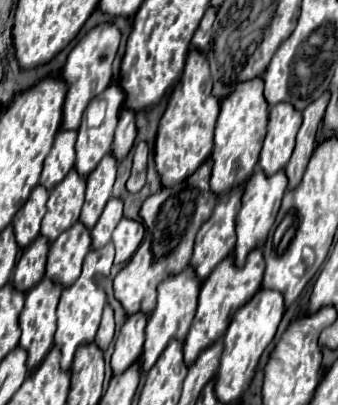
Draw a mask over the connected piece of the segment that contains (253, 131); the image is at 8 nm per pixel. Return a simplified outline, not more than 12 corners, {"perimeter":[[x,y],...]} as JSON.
{"perimeter":[[260,77],[220,103],[210,189],[252,175],[268,125]]}

